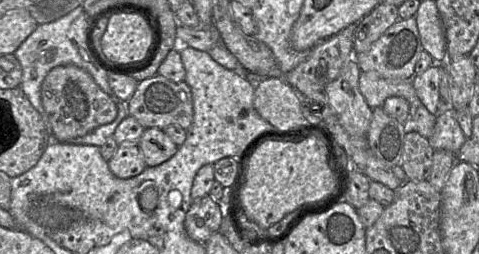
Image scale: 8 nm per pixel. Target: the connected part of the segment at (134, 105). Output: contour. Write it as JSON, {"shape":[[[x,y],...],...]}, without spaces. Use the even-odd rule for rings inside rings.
{"shape":[[[159,74],[138,82],[136,90],[127,102],[129,115],[145,128],[164,129],[169,125],[180,125],[187,130],[193,120],[193,100],[189,85],[185,81],[174,82]]]}

